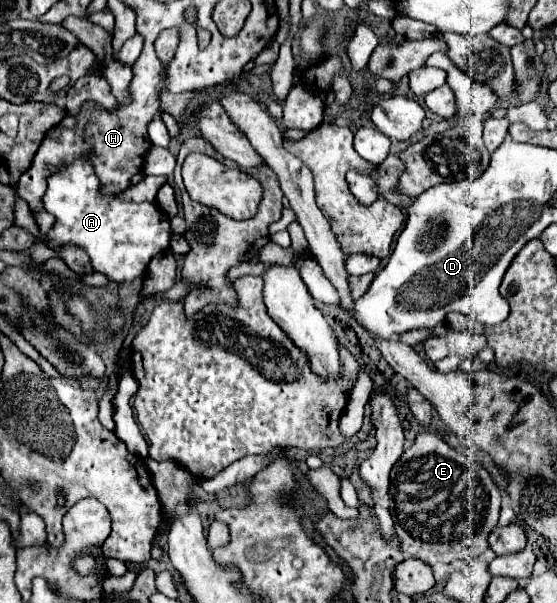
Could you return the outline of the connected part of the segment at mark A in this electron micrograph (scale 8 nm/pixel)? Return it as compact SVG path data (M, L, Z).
M76 159L52 173L42 203L56 217L52 229L46 233L46 245L50 249L60 249L66 243L82 247L90 257L92 268L116 283L142 277L150 259L164 253L172 237L168 215L156 203L128 203L118 199L118 193L102 193L92 161L86 159Z

